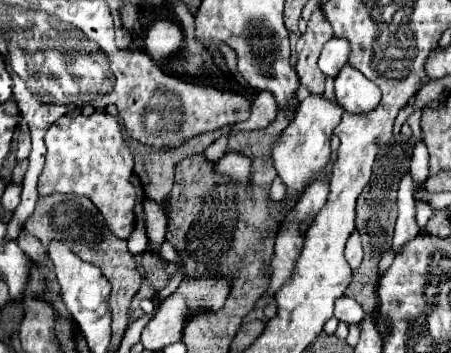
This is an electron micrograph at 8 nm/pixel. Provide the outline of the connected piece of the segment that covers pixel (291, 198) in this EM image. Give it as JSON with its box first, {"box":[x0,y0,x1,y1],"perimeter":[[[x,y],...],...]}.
{"box":[272,96,344,228],"perimeter":[[[308,96],[306,100],[302,100],[298,104],[298,110],[296,110],[294,120],[288,124],[288,128],[274,142],[274,146],[272,146],[274,168],[278,172],[278,178],[286,186],[286,196],[284,196],[286,206],[276,216],[278,228],[286,222],[286,218],[294,210],[296,202],[302,198],[304,188],[312,180],[316,180],[316,176],[328,164],[328,160],[330,160],[330,138],[332,138],[332,130],[340,122],[340,116],[342,114],[344,112],[342,112],[342,108],[336,102],[328,102],[324,96]]]}

